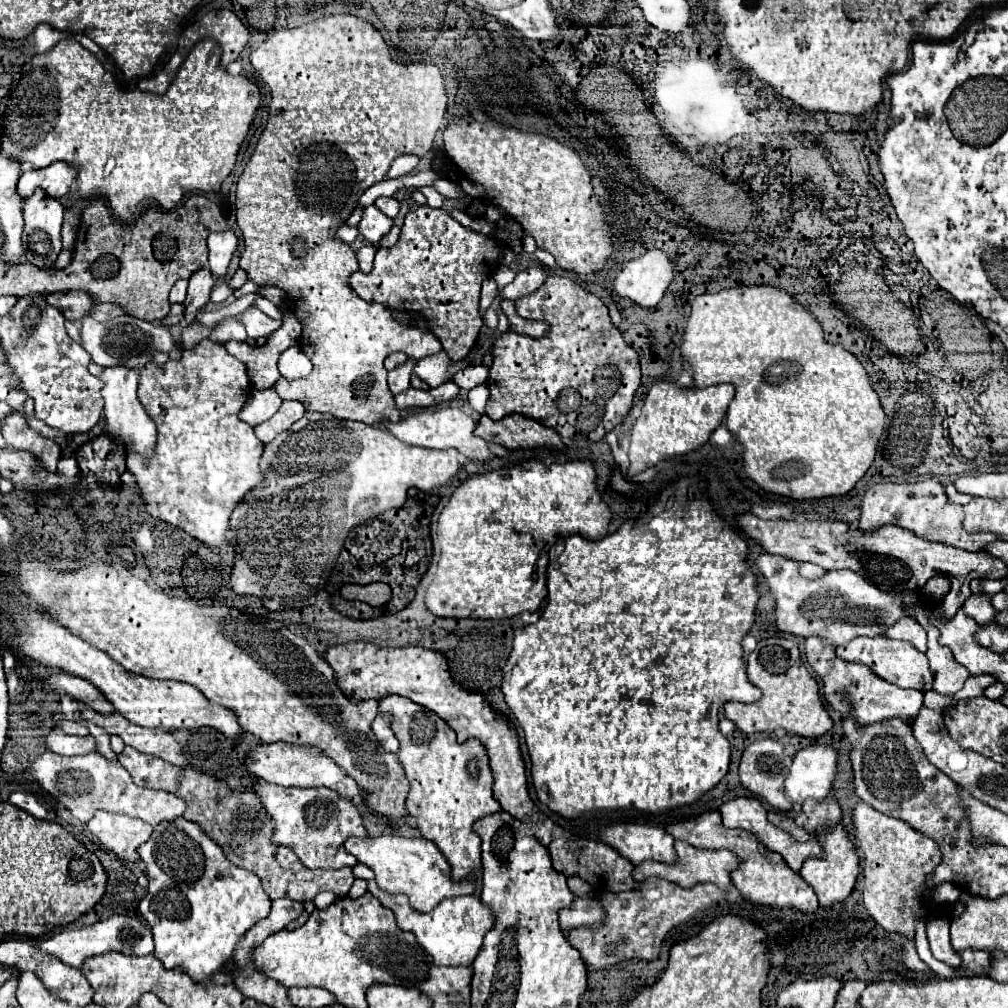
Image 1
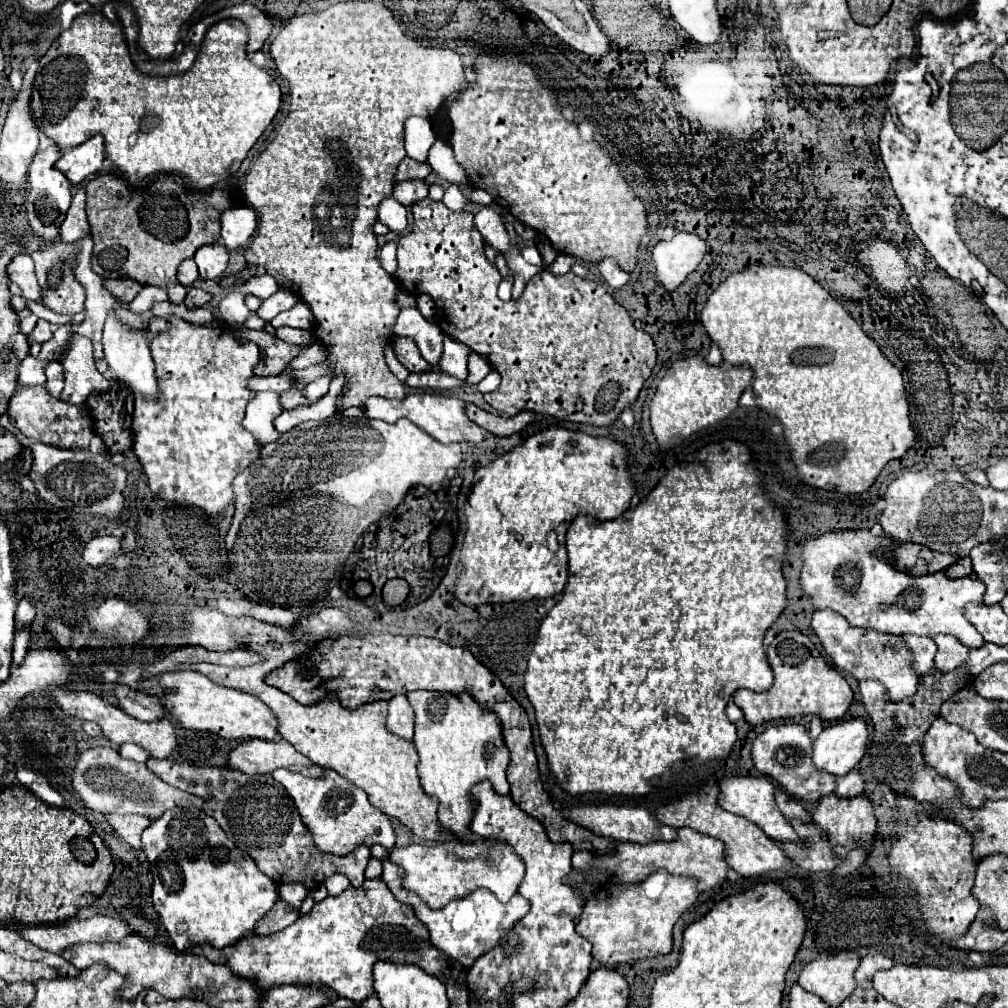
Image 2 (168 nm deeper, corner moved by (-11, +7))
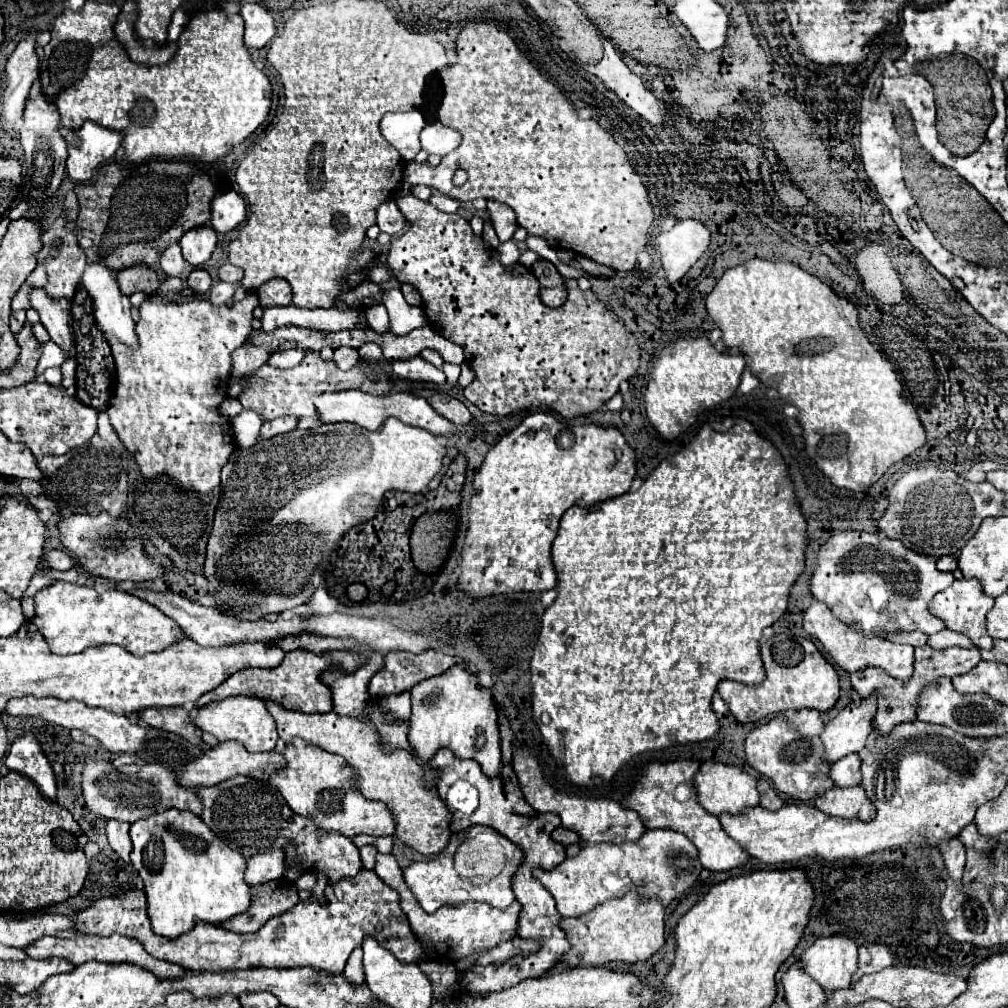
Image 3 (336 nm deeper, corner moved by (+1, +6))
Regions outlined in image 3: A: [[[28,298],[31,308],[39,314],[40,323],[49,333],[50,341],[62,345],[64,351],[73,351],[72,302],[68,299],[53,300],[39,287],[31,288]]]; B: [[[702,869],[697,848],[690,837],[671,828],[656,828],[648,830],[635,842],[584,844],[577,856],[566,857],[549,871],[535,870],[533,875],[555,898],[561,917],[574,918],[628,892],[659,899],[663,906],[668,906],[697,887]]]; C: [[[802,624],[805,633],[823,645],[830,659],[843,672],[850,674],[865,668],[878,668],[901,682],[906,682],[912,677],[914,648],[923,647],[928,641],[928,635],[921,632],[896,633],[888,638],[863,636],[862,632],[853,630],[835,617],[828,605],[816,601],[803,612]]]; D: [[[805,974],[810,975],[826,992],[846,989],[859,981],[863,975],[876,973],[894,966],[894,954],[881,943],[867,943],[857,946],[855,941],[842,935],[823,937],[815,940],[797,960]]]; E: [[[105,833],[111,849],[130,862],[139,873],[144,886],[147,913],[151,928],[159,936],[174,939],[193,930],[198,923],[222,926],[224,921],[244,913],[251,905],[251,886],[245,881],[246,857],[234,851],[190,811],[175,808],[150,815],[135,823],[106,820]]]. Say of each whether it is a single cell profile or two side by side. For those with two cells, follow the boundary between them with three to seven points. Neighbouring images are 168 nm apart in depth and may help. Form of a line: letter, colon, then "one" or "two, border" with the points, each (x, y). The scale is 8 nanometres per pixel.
A: one
B: one
C: two, border (891, 637), (894, 642), (910, 644), (914, 647)
D: two, border (858, 946), (857, 967), (851, 976), (850, 981), (852, 983)
E: two, border (130, 824), (128, 830), (131, 842), (130, 861)

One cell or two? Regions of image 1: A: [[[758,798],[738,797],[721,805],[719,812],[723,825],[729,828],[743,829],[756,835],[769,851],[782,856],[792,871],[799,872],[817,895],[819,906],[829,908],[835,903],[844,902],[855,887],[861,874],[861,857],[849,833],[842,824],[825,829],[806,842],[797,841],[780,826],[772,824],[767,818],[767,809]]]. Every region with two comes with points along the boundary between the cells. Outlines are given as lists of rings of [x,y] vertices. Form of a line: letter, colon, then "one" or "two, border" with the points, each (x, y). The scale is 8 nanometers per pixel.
A: two, border (817, 838), (823, 854), (820, 857), (811, 856), (806, 858), (799, 871)

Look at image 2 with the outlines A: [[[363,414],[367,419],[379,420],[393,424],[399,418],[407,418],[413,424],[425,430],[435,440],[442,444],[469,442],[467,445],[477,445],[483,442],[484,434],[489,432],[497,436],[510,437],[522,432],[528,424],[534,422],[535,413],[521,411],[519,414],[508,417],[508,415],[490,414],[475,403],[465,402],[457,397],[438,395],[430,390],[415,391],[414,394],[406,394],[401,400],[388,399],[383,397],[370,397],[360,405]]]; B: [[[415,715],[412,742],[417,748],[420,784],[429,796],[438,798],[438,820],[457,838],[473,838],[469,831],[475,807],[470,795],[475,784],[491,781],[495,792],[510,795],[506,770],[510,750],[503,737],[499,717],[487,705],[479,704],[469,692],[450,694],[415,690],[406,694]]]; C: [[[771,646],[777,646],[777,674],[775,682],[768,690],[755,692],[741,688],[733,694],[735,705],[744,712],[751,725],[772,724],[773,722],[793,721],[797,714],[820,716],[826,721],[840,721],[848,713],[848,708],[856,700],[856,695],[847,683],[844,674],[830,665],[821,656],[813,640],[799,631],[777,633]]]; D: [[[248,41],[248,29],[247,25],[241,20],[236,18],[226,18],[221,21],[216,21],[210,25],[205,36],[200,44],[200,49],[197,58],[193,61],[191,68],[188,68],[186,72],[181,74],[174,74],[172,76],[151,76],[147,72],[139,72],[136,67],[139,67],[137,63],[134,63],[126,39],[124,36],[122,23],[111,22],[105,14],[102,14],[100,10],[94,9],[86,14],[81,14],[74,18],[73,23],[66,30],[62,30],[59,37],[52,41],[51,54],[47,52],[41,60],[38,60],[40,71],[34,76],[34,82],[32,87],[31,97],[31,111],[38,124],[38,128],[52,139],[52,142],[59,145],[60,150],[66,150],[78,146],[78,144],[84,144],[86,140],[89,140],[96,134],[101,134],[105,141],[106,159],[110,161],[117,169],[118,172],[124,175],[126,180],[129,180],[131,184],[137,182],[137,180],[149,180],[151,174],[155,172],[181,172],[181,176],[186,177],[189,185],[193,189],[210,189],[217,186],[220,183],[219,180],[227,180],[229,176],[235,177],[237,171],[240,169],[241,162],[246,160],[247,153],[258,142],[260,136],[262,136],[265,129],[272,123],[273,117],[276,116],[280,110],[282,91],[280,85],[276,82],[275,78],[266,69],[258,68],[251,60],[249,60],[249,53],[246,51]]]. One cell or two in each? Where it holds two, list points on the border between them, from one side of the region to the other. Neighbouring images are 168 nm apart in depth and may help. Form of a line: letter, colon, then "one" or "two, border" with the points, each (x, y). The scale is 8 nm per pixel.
A: two, border (466, 402), (463, 407), (466, 415), (486, 431)
B: one
C: one
D: one

